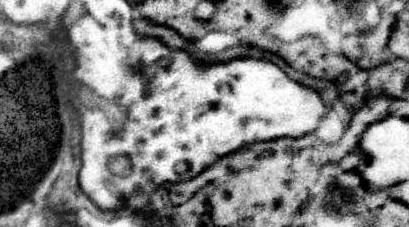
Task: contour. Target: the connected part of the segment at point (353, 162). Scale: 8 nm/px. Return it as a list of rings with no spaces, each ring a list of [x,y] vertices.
[[[360,141],[358,142],[358,145],[356,145],[348,155],[346,155],[346,165],[341,165],[340,161],[341,169],[360,172],[360,165],[366,163],[366,158],[359,158],[359,156],[364,156],[364,153],[362,153],[362,150],[360,149]]]

